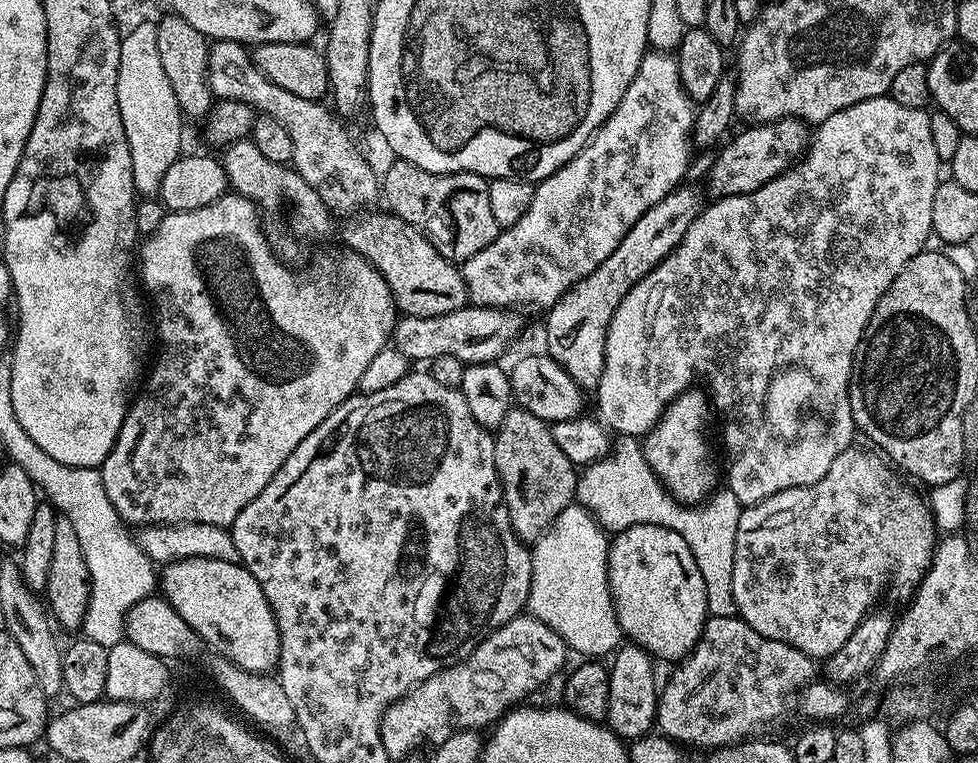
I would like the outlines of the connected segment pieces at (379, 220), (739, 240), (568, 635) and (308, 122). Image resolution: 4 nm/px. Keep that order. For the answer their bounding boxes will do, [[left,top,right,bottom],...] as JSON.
[[347,211,469,318],[594,95,942,506],[527,502,622,658],[210,40,382,213]]

